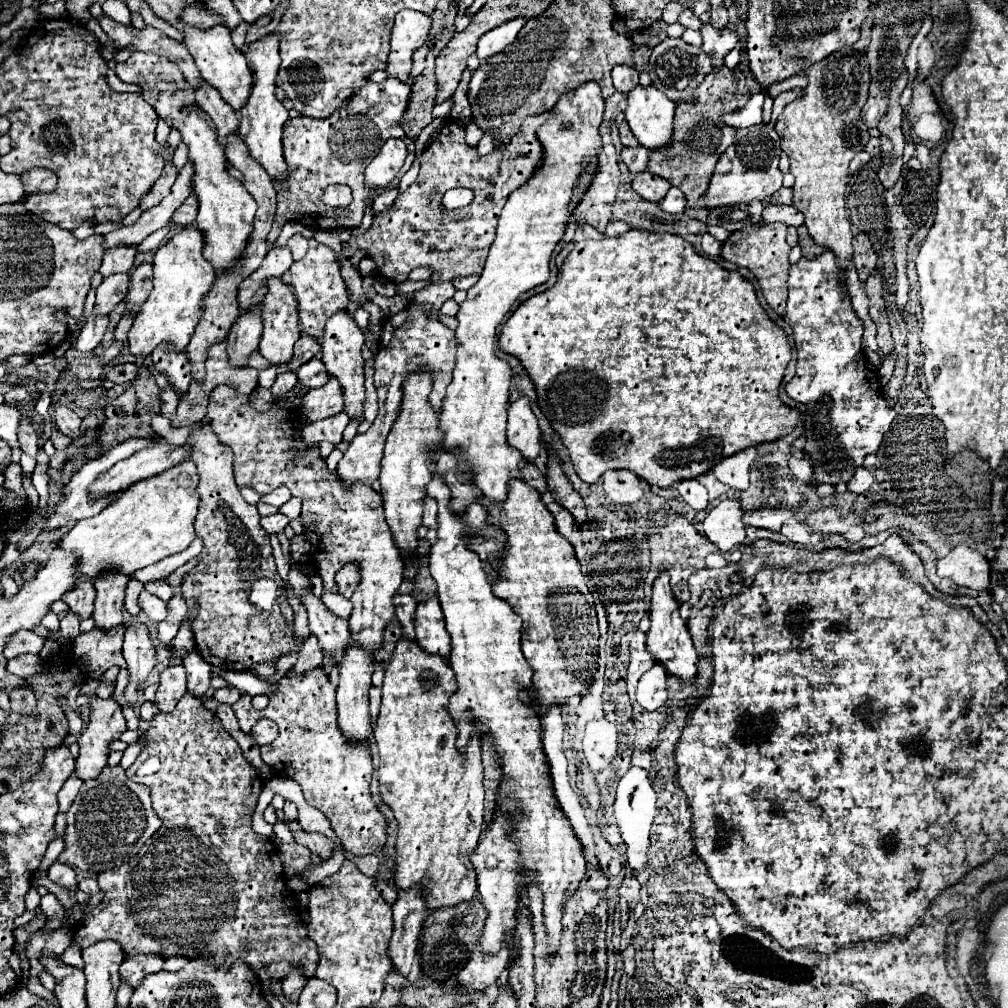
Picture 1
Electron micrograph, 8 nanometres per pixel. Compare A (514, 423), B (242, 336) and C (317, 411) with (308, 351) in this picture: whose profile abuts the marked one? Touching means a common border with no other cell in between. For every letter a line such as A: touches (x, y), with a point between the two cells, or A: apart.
A: apart
B: apart
C: apart

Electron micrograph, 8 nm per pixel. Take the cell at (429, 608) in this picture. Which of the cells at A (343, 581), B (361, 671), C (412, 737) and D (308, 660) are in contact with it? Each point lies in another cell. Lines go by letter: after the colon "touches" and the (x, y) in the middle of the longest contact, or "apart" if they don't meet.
A: apart
B: apart
C: touches (428, 651)
D: apart

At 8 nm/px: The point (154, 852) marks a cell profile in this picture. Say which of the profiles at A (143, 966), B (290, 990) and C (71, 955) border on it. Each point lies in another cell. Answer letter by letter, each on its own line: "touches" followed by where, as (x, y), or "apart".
A: touches (146, 952)
B: touches (292, 969)
C: touches (76, 943)

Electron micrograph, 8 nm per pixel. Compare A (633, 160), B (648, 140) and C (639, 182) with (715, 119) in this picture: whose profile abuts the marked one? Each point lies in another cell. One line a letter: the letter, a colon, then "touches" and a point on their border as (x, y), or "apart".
A: touches (648, 158)
B: touches (671, 132)
C: touches (659, 175)

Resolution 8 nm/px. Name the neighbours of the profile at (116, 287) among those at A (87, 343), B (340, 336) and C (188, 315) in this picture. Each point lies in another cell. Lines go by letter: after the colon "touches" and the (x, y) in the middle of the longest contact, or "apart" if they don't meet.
A: touches (100, 314)
B: apart
C: apart

